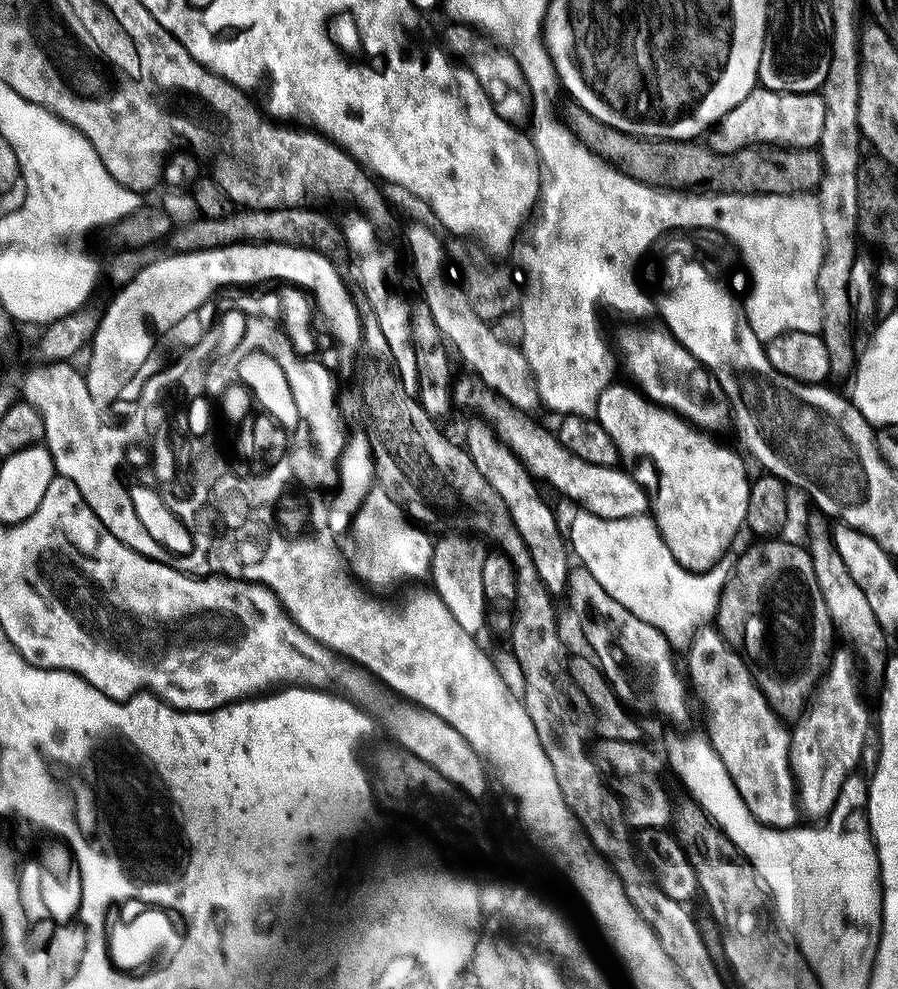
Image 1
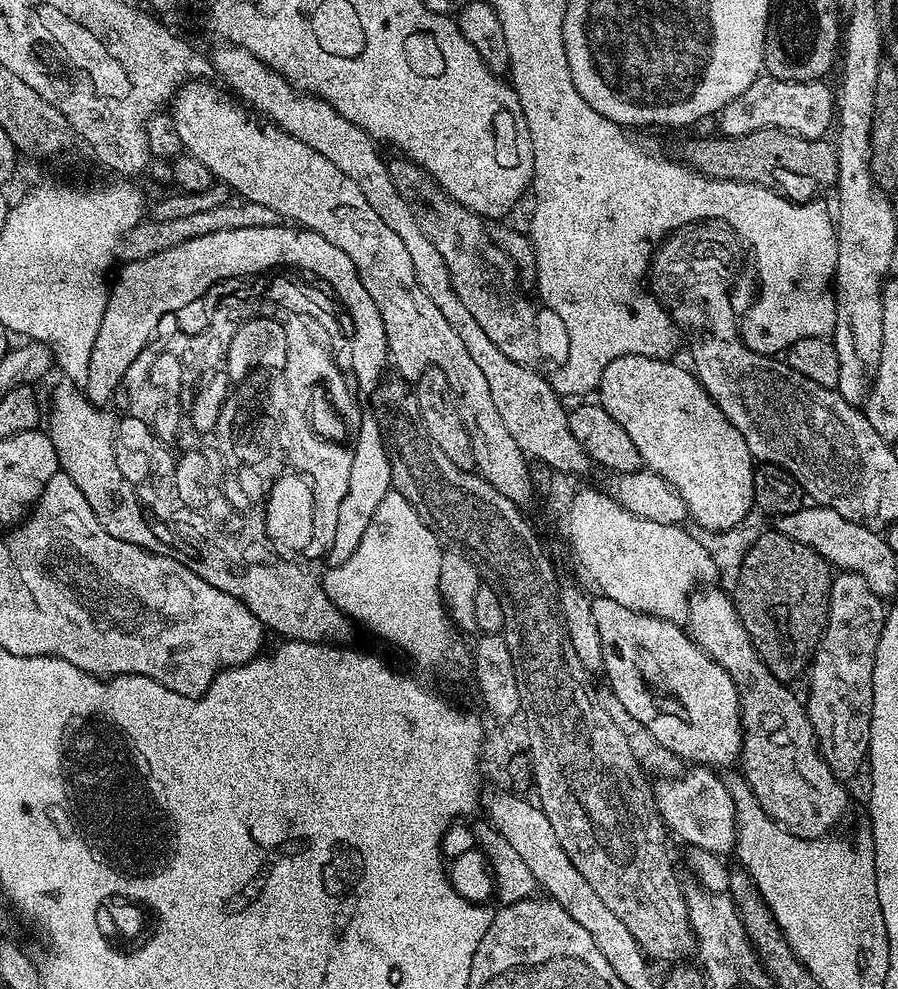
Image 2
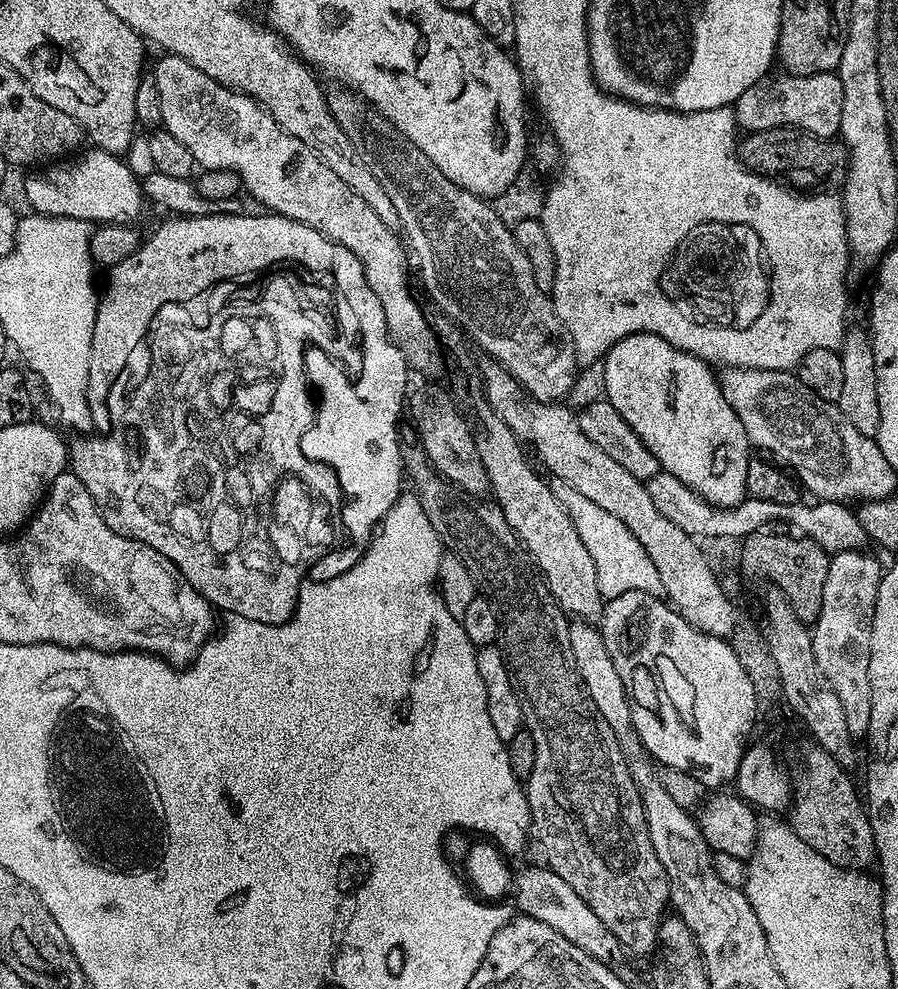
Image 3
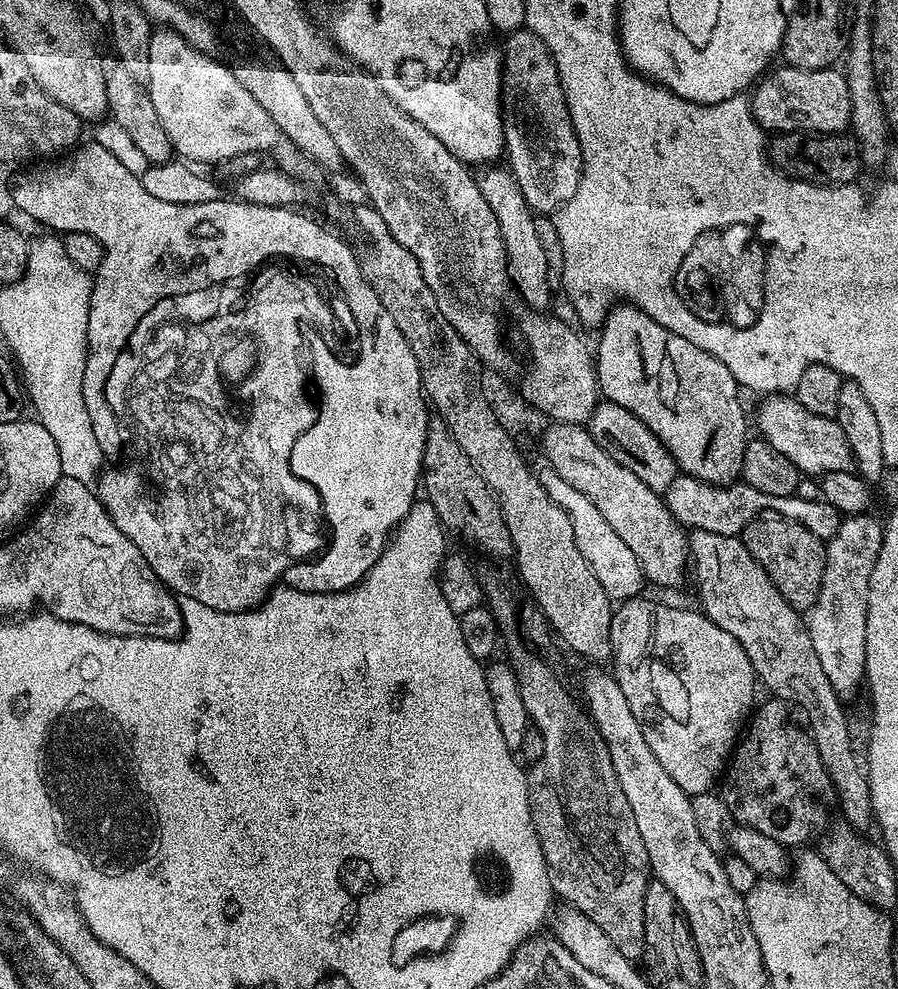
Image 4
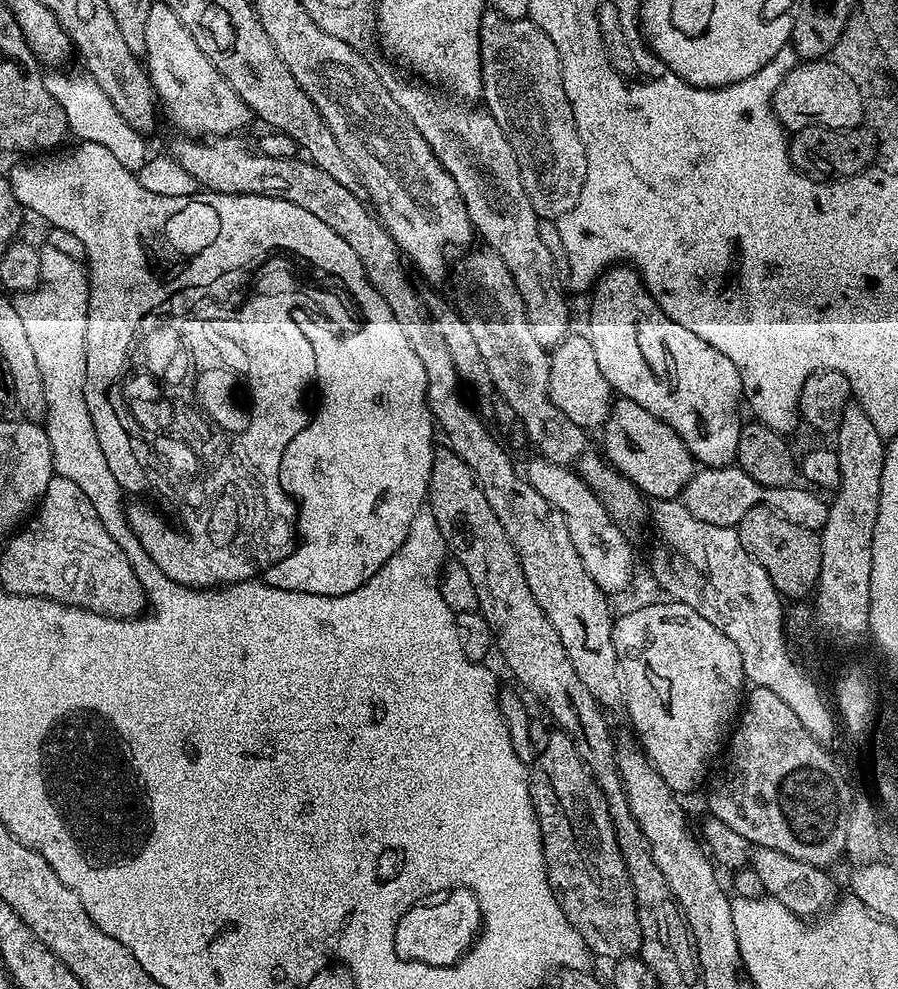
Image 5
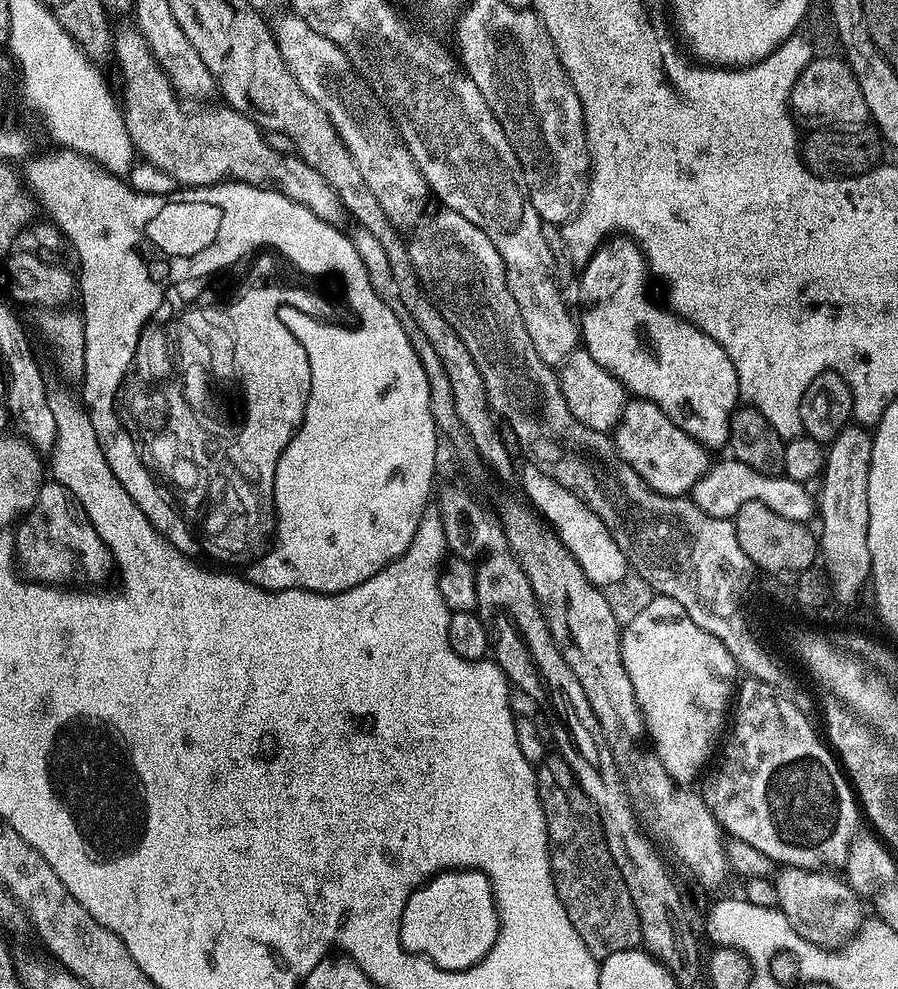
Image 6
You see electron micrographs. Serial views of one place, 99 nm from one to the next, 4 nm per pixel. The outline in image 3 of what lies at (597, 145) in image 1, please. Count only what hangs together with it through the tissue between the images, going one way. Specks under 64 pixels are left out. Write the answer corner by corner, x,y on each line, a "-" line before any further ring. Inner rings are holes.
771,128
747,133
739,141
738,159
751,172
757,172
759,176
766,176
773,182
779,182
789,189
799,190
804,194
820,194
825,190
843,189
844,180
848,177
848,147
843,140
830,136
812,136
809,132
802,132
798,128

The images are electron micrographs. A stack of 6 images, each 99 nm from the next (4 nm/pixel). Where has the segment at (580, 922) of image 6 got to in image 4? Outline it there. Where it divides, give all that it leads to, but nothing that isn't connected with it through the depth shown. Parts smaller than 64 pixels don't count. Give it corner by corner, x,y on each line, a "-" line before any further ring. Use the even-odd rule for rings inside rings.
520,640
510,641
508,648
512,651
510,663
512,671
515,672
518,678
518,690
522,690
522,702
526,702
529,721
540,731
544,739
542,758
534,761
531,765
532,772
530,768
530,771
527,773
528,805
532,811
532,825
538,834
538,842
542,846
542,854
546,858
548,877
552,883
553,893
559,899
561,896
565,900
563,903
567,907
577,908
587,920
594,922
594,926
598,926
598,930
602,930
602,934
606,934
606,938
610,938
612,947
617,948
627,960
639,961
644,955
644,903
646,902
646,890
650,883
648,855
646,854
646,846
642,842
642,834
638,834
638,825
634,823
634,813
630,810
630,802
626,802
626,794
622,794
622,786
618,786
618,778
614,774
614,762
610,762
610,754
606,750
606,742
600,737
600,731
592,723
591,716
588,715
581,705
580,708
576,705
575,698
568,693
567,686
560,681
559,674
542,657
535,656
530,649
524,648
524,644

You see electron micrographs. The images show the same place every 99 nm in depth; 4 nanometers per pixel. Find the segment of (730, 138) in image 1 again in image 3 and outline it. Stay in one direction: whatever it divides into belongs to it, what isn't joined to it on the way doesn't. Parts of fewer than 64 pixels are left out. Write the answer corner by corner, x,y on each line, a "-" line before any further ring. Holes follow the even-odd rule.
835,71
809,76
791,74
761,76
746,94
736,99
736,127
745,133
771,128
798,128
812,136
835,137
842,122
842,82

